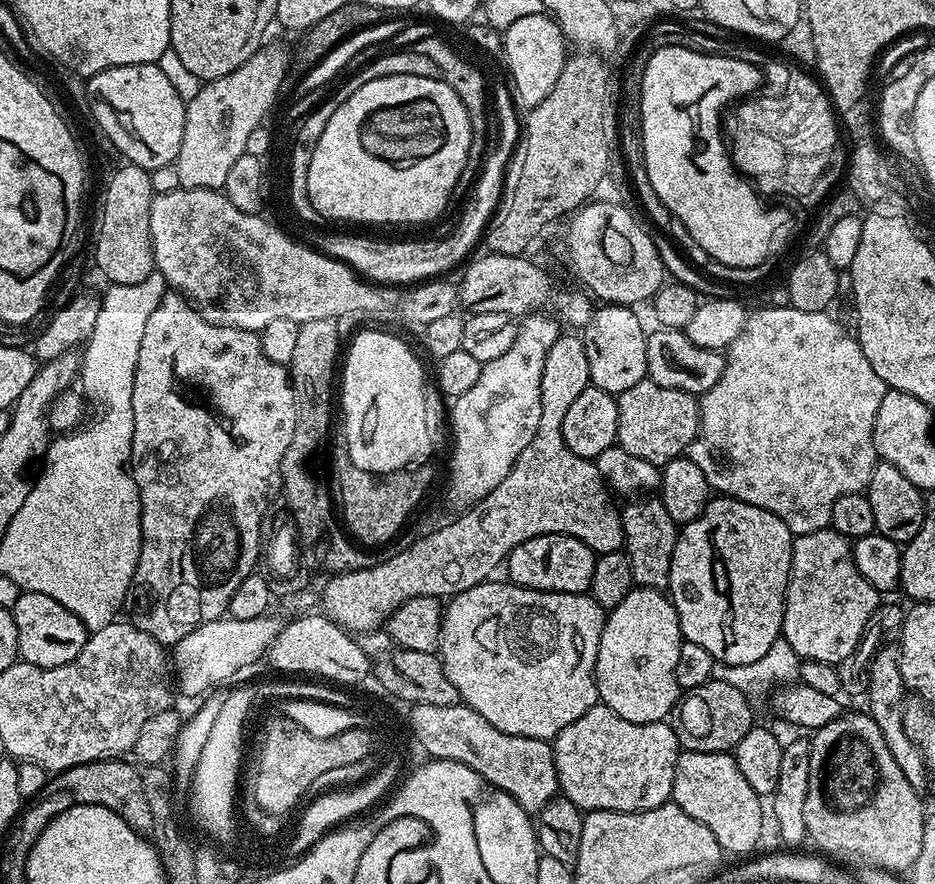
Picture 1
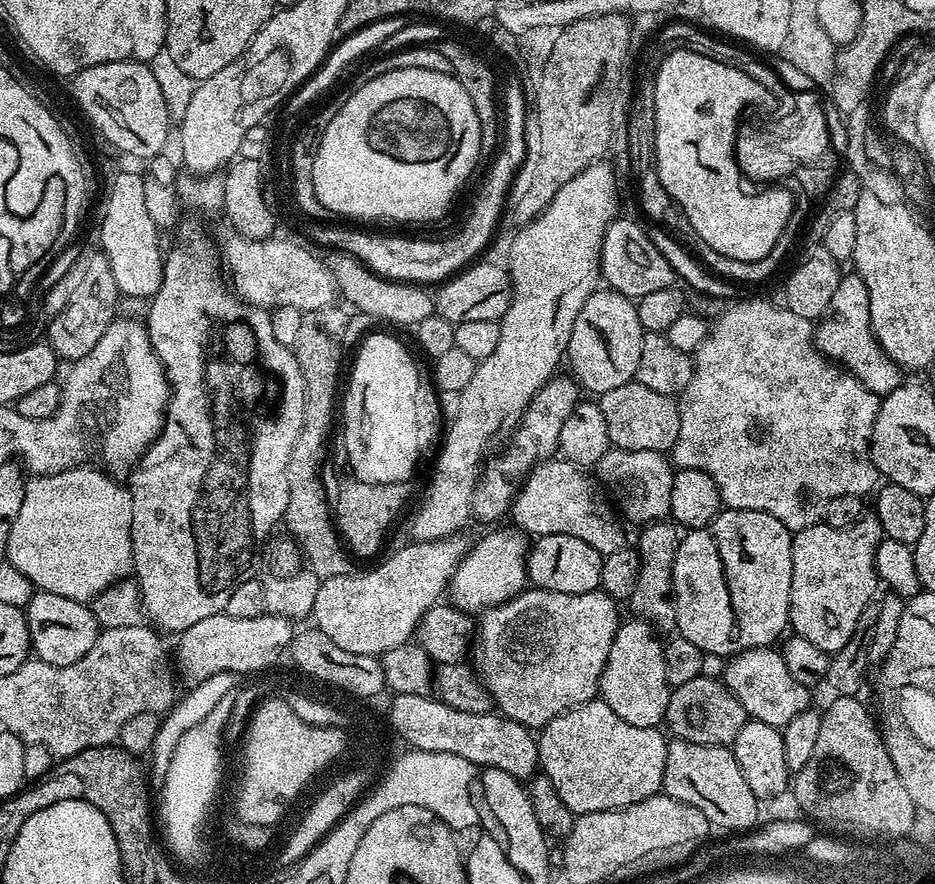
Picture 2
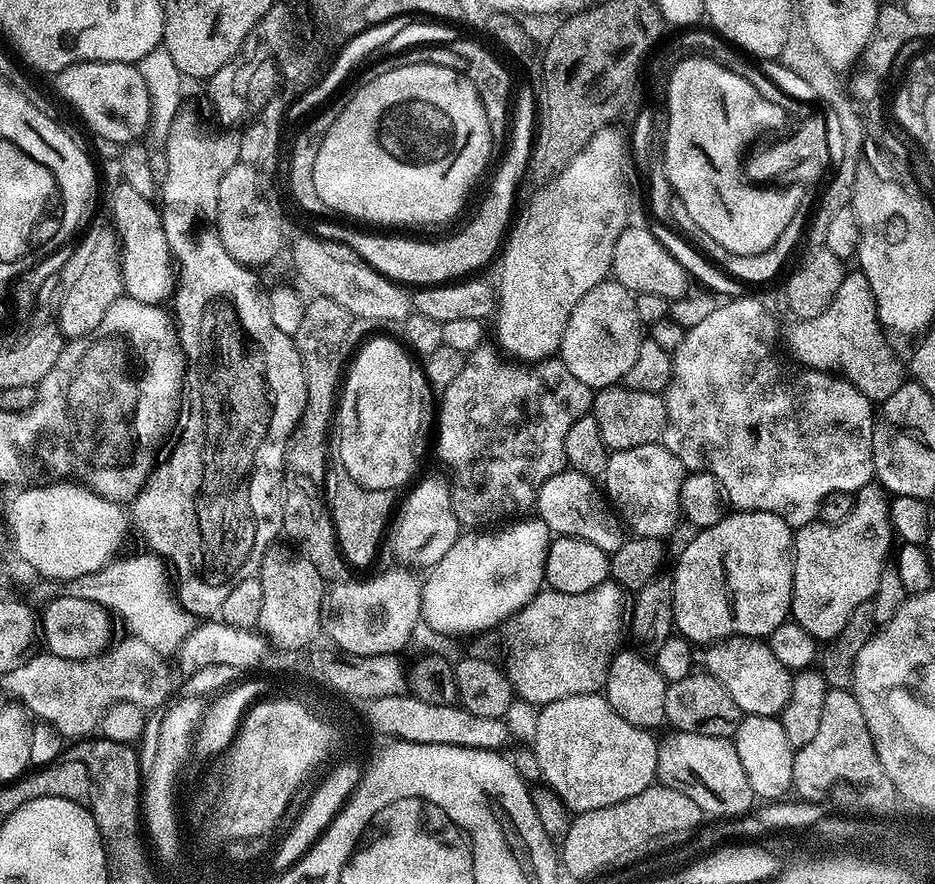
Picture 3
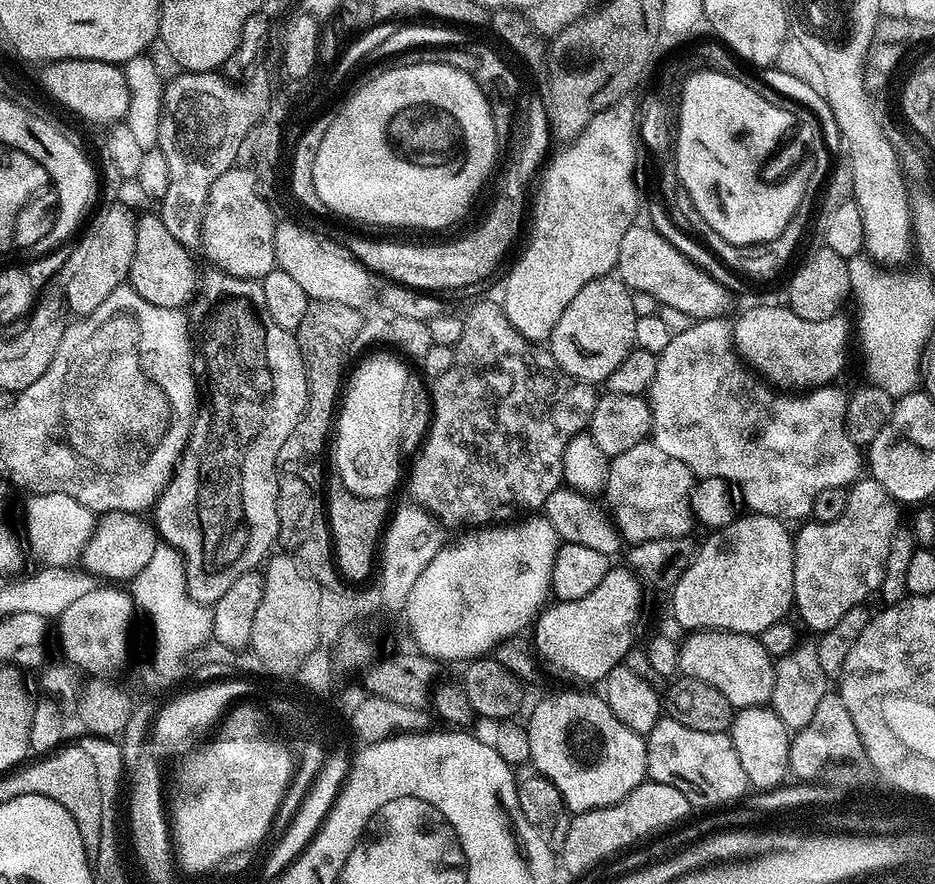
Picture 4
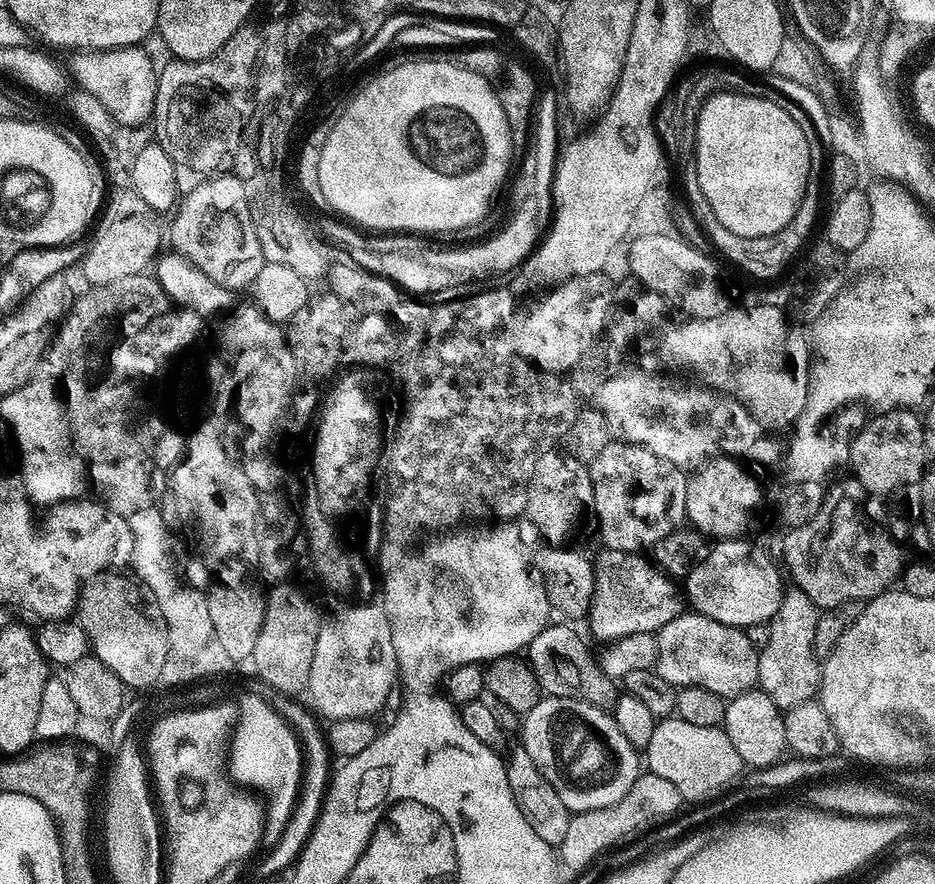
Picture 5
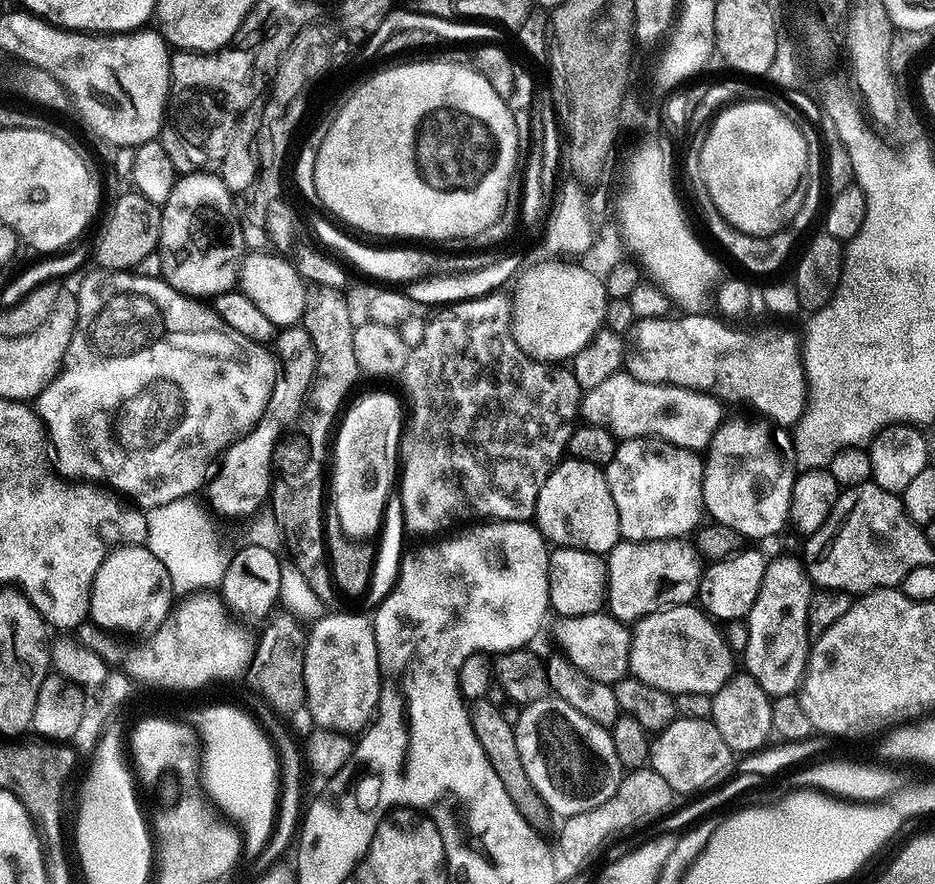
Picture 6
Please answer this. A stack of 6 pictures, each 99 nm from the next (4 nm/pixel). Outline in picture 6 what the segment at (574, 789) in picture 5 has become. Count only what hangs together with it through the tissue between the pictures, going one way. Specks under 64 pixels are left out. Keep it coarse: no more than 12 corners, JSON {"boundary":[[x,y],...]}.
{"boundary":[[549,694],[514,720],[526,778],[560,818],[618,794],[609,729]]}

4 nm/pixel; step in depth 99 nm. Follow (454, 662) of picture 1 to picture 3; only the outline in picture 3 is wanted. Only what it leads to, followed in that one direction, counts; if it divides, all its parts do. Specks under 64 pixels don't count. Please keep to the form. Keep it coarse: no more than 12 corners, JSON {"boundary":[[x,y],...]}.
{"boundary":[[625,589],[541,590],[506,629],[515,695],[599,693]]}

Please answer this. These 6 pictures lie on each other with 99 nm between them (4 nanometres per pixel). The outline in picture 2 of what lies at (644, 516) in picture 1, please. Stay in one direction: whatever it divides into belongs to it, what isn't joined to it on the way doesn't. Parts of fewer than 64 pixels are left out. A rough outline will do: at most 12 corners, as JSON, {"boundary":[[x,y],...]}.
{"boundary":[[662,519],[639,532],[631,615],[675,633],[674,558],[682,539]]}

